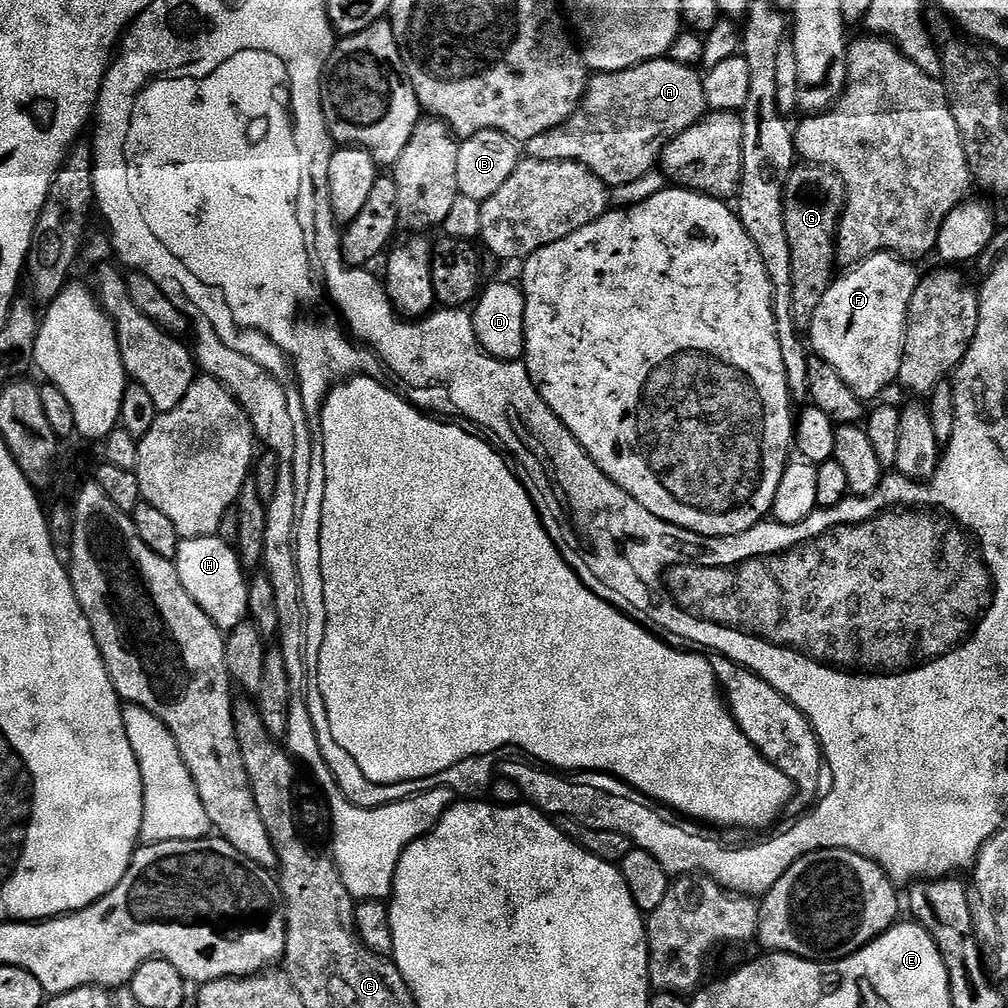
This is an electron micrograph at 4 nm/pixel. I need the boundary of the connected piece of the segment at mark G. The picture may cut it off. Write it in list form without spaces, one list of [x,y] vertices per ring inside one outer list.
[[[797,166],[788,175],[784,184],[784,225],[786,242],[790,242],[790,266],[792,267],[792,316],[797,325],[807,326],[814,318],[826,290],[832,285],[834,271],[832,263],[837,263],[836,226],[844,213],[844,184],[835,172],[824,166]]]

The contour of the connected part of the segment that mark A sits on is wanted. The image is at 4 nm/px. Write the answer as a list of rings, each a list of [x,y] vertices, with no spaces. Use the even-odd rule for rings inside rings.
[[[667,58],[647,60],[626,70],[595,73],[587,81],[584,97],[575,114],[556,128],[538,134],[538,138],[527,140],[526,156],[542,162],[575,162],[613,190],[653,171],[665,146],[678,138],[678,134],[694,126],[705,114],[704,82],[696,68],[687,68]]]

